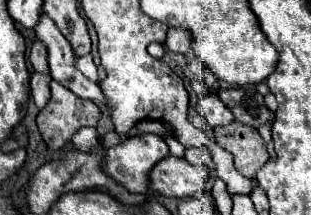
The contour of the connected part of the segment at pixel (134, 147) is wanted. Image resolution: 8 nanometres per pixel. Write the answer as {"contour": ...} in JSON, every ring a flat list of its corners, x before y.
{"contour":[[136,135,106,149,104,169,130,193,148,193,152,167,168,157,168,145,158,135]]}

